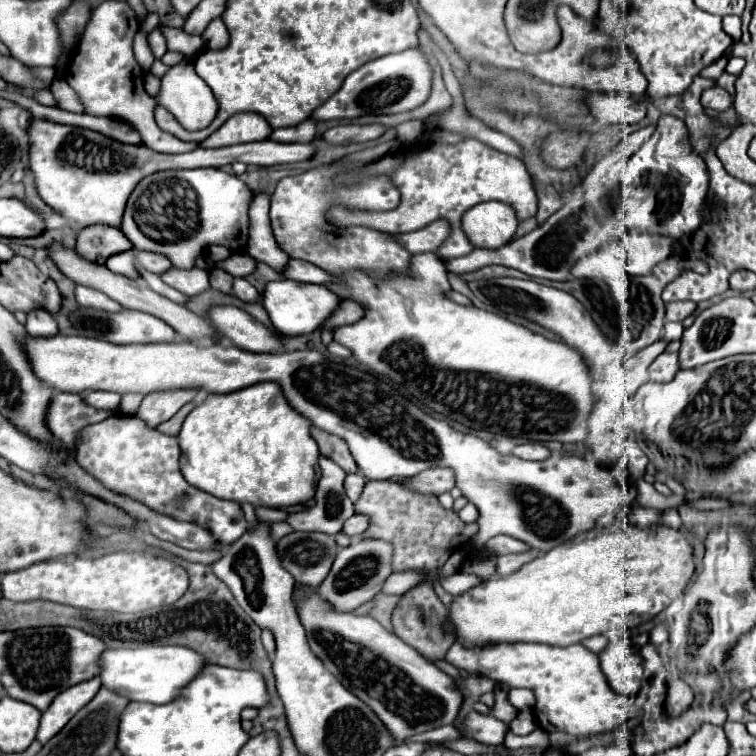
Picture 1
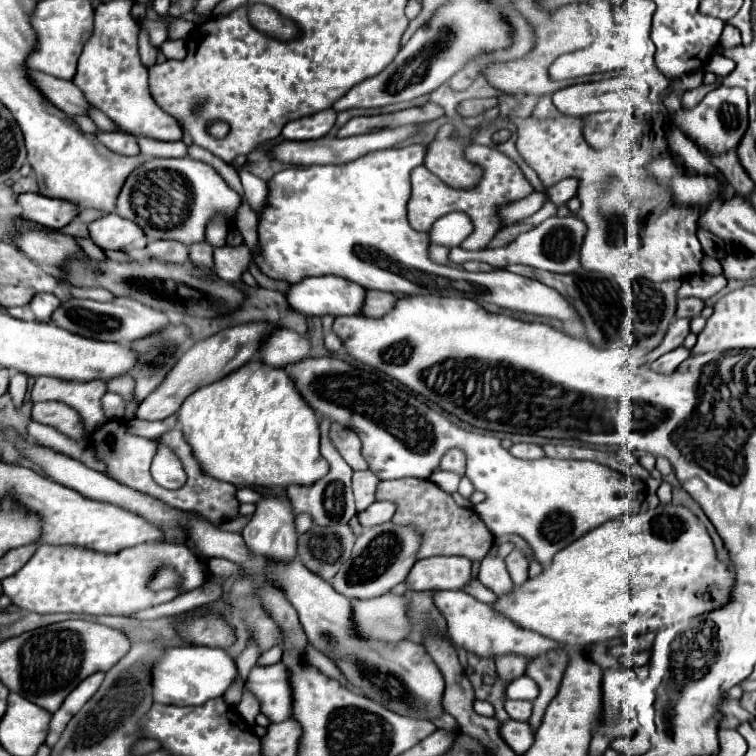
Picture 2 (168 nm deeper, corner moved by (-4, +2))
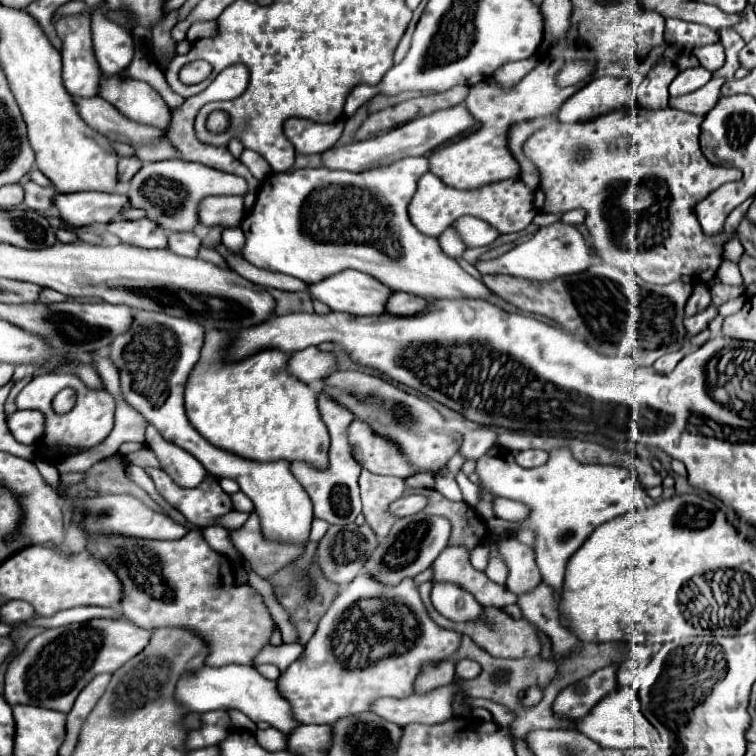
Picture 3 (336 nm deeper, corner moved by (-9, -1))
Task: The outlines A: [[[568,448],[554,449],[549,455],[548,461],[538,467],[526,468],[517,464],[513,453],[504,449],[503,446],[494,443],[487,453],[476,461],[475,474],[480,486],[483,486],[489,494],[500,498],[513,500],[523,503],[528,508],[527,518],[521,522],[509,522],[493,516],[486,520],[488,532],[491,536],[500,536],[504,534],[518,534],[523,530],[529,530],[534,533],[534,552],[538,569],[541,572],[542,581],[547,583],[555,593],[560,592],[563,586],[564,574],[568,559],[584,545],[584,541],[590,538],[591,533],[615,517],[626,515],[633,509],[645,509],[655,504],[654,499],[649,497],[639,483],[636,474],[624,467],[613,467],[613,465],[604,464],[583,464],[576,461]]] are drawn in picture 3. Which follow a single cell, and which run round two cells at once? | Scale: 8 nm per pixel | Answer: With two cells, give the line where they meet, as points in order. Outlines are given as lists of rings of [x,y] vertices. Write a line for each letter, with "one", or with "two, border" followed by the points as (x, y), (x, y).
A: one

